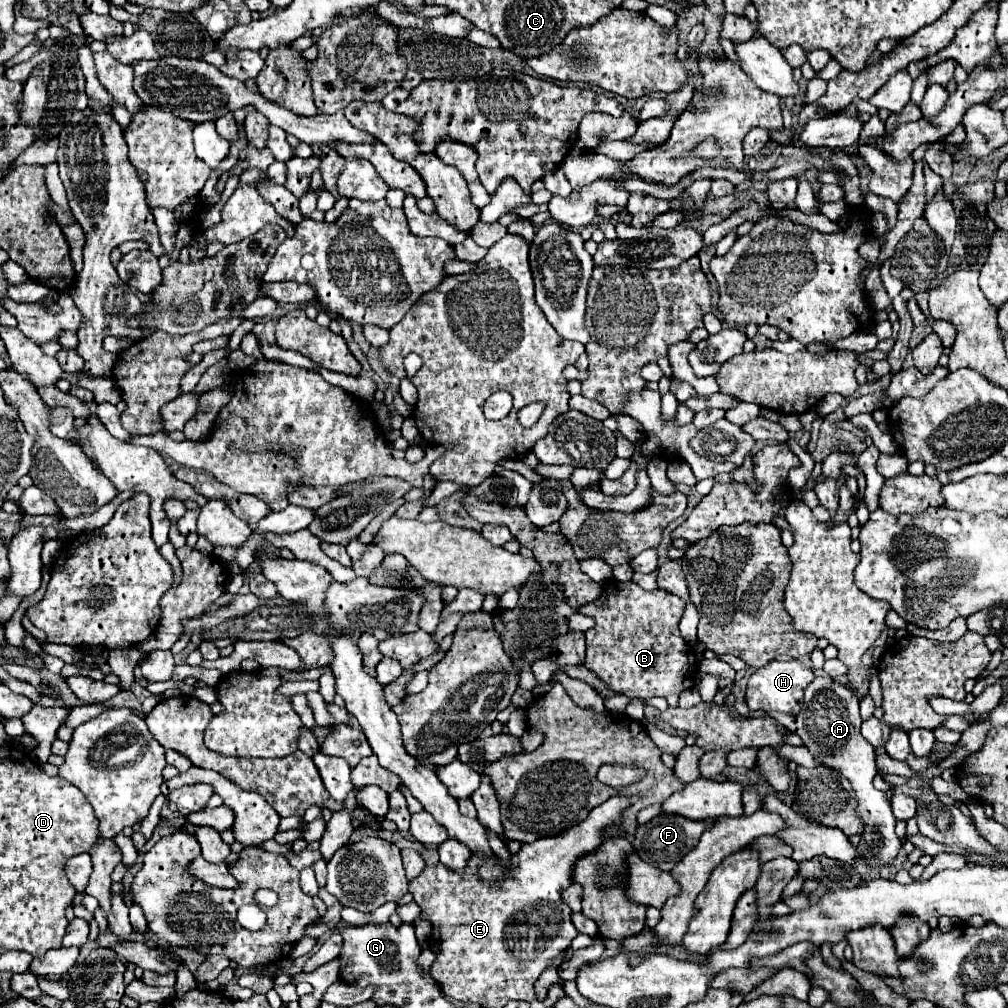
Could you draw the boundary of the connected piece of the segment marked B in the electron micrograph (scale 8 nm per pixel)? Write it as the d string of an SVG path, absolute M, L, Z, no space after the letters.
M608 579L604 583L604 593L578 609L578 613L584 613L596 621L596 625L590 631L586 631L586 657L584 667L590 669L602 683L608 685L608 689L638 697L638 699L652 699L652 697L664 697L664 699L678 699L678 695L684 689L690 689L696 685L696 655L694 649L680 637L678 623L684 613L684 601L664 589L644 591L634 581L620 583L616 579Z

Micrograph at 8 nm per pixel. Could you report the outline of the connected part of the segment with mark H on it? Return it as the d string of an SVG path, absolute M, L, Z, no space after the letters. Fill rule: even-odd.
M790 659L790 661L770 661L768 665L764 665L762 669L758 669L756 673L750 675L748 689L746 689L746 703L752 711L774 709L774 711L796 715L802 707L804 689L812 683L812 679L814 679L814 671L808 663L800 663L800 661L794 661L794 659Z

